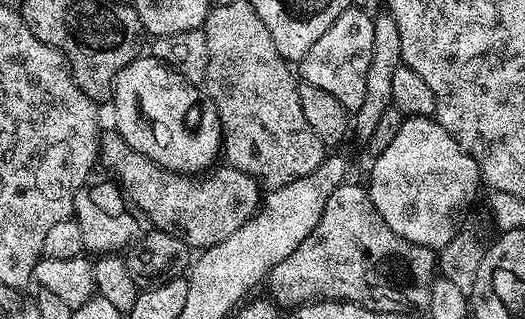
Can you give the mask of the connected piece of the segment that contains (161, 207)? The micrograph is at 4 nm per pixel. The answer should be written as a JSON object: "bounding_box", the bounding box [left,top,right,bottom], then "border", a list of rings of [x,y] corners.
{"bounding_box":[98,132,262,251],"border":[[[115,132],[101,137],[98,162],[113,174],[109,175],[118,180],[120,189],[132,205],[148,217],[155,229],[182,240],[197,251],[222,244],[222,240],[238,232],[246,220],[253,218],[262,205],[261,183],[238,168],[220,164],[199,176],[179,174],[162,168],[150,160],[150,156],[142,156],[142,152],[134,152],[134,148],[130,148],[130,144]]]}

